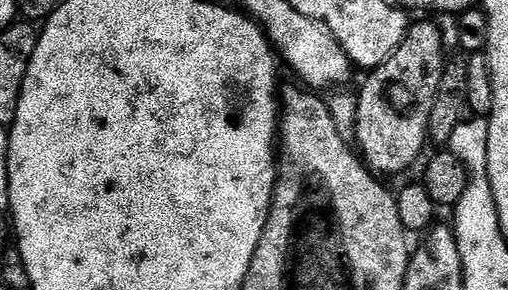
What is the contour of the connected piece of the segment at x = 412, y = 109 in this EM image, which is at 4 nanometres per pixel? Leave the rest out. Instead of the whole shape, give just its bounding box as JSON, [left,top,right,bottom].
[355,23,444,177]

